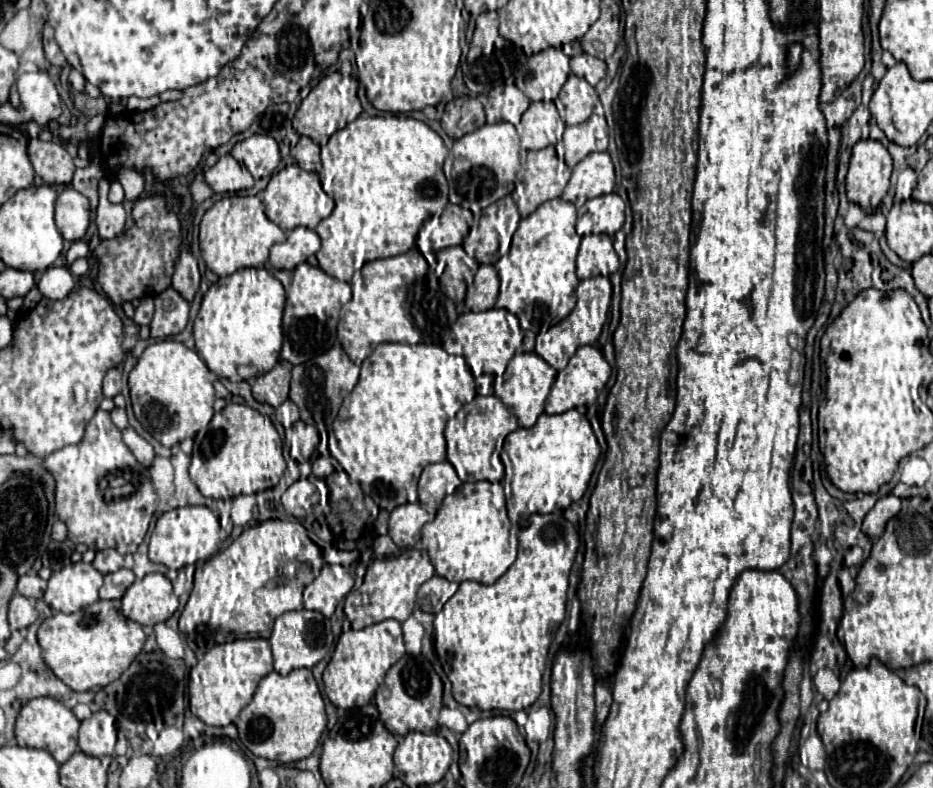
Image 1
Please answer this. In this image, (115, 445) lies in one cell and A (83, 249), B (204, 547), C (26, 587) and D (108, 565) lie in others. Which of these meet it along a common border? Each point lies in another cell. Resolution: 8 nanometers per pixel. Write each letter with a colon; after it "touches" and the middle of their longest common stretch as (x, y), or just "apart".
A: apart
B: touches (151, 526)
C: apart
D: touches (115, 550)

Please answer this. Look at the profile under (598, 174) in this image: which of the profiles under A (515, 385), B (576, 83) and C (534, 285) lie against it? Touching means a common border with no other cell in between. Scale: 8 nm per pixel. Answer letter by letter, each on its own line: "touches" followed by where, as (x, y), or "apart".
A: apart
B: apart
C: touches (569, 202)

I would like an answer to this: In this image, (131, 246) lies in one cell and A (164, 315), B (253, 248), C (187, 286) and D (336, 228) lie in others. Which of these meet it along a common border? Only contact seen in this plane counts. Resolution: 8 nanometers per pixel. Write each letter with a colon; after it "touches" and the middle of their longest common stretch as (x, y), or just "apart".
A: touches (161, 291)
B: apart
C: touches (175, 266)
D: apart

